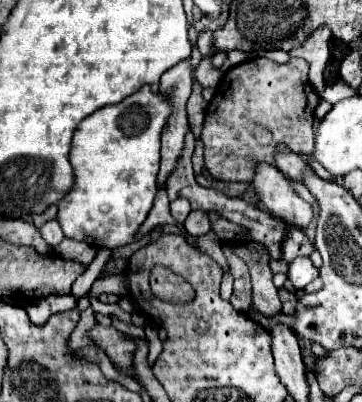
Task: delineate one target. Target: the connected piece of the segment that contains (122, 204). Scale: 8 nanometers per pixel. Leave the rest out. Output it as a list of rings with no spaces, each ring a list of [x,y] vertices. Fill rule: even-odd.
[[[142,87],[122,103],[94,111],[78,125],[68,155],[74,171],[74,183],[70,193],[58,203],[58,223],[66,239],[84,241],[102,249],[124,247],[136,239],[140,225],[154,205],[156,175],[160,165],[160,131],[168,115],[170,103],[160,93],[152,93],[150,87]]]

